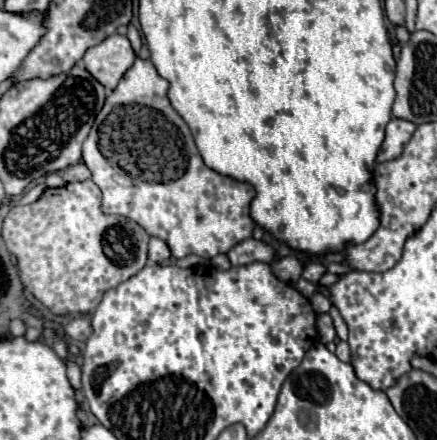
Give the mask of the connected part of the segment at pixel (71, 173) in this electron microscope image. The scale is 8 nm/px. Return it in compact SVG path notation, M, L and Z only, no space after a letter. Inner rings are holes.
M80 161L80 163L64 169L64 171L62 171L62 177L64 177L64 181L86 181L86 179L92 177L92 173L90 173L90 169L86 167L86 163Z

